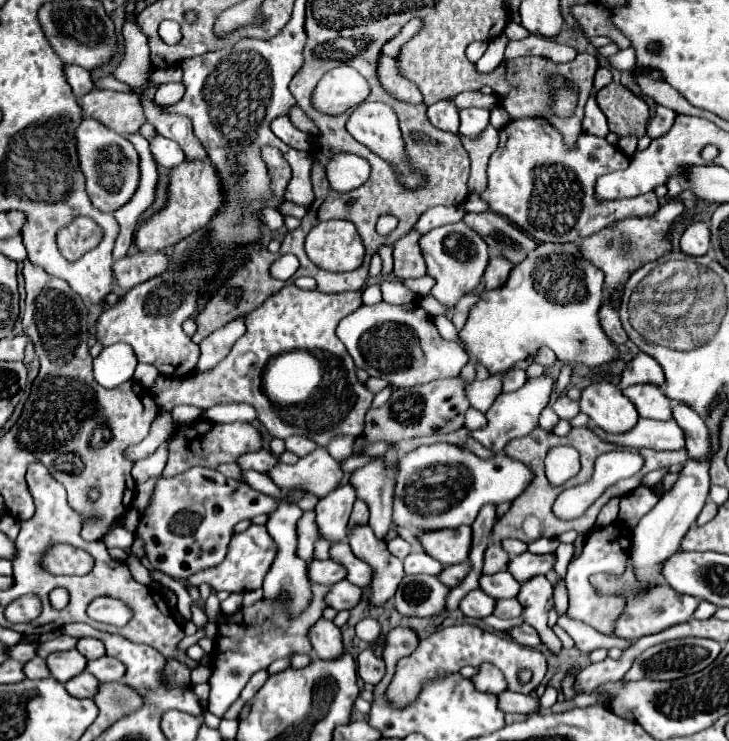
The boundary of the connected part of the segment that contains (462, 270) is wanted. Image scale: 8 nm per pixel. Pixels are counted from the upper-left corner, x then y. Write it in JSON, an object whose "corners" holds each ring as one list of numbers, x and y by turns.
{"corners":[[456,222,456,224,446,224,440,228,434,228,428,234,424,234,420,238,420,248,422,248,424,260,428,264,428,276,432,276,436,280,430,294,448,308,448,314,452,314,456,302,464,294,474,292,474,288,480,284,484,270,488,266,488,260,490,260,488,246,464,222]]}

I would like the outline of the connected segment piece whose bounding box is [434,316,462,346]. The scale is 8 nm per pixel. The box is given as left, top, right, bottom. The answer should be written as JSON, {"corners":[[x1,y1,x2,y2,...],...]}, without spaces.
{"corners":[[434,316,434,326,436,326,436,330,440,332,440,336,444,340,450,340,450,342,456,342,456,344,462,346,462,342,458,338,458,330,454,328,454,324,448,316]]}

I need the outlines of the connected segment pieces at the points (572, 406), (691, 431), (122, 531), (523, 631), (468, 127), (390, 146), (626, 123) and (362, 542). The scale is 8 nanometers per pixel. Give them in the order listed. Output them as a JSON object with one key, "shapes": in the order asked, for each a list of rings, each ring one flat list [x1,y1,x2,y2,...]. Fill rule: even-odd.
{"shapes":[[[560,396,554,404,552,404,554,412,560,416,560,418,566,418,566,420,572,420,578,412,580,412,580,406,576,400,570,400,568,396]],[[678,404,674,406,674,420,686,434,686,452,692,460,708,460,712,452,710,430,706,422,692,408]],[[118,526,118,530,114,528,106,538,102,538,102,542,106,544,106,548,108,548,108,550,110,550,110,548,126,550,126,548,130,548,130,546,132,546,132,540,134,540,134,536,132,536,126,528,122,528,122,526]],[[522,624,522,626,514,628,514,630,510,630,510,636,512,636,518,644,522,644,522,646,532,646,532,648,536,648,538,644,542,644,542,640,538,638,538,632,536,632,532,626,528,626,528,624]],[[466,108,460,110,460,134,464,138,478,138,486,128,488,128,488,118,490,110,488,108]],[[362,102,352,114,350,114,350,120,346,124,348,132,362,144,366,144,372,152,376,152,380,158,384,158,396,178,398,178,398,184,404,186,406,190,418,190,426,184,426,174,422,170,414,170,412,164,408,162,408,154,406,154,406,142,402,138,402,132,400,132,400,126,398,126,398,116,396,112,384,104,384,102]],[[612,82,596,92,596,100,608,118,610,132,616,132,618,138,626,134,636,134,636,138,640,138,646,134,650,108,628,88]],[[354,526,354,530,348,530,348,544,360,560,374,568,370,602,382,604,390,600,404,576,402,562,388,552,384,542,378,542,370,526]]]}

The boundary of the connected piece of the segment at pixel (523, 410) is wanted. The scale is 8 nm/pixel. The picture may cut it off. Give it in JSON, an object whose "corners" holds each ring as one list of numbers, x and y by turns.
{"corners":[[540,376,540,378,526,380,526,384,518,392,500,394,496,398,496,402,492,404,492,408,486,412,486,418,488,418,486,428,470,432,470,438,480,442,484,448,504,450,504,446,510,440,526,436,526,434,530,434,530,430,534,430,534,426,538,426,538,416,548,406,548,398,552,394,552,388,554,388,552,378,550,376]]}

